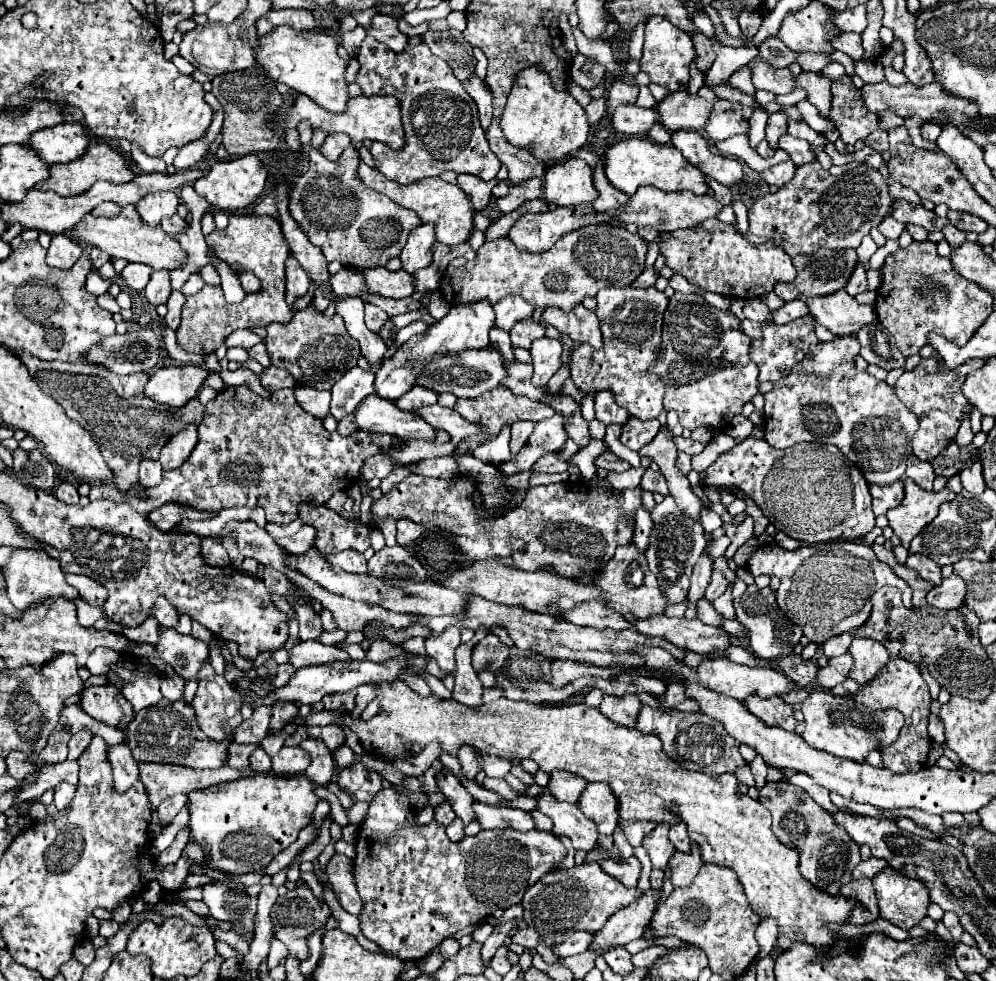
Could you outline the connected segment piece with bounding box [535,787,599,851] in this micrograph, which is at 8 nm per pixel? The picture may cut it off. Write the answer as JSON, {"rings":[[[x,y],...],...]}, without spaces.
{"rings":[[[543,787],[543,791],[535,797],[537,799],[537,811],[545,813],[553,821],[553,835],[561,837],[567,835],[575,849],[589,851],[597,843],[597,827],[591,819],[587,819],[575,803],[561,803],[549,795],[549,789]]]}

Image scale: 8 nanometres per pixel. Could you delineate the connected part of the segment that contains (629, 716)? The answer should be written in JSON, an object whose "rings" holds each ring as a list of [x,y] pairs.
{"rings":[[[605,695],[603,703],[601,703],[601,713],[605,713],[609,719],[613,719],[617,725],[625,725],[625,727],[633,727],[637,713],[639,713],[641,701],[637,699],[637,695]]]}

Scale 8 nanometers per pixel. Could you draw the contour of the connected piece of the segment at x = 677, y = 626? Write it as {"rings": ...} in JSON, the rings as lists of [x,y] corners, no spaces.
{"rings":[[[625,615],[625,619],[633,619],[633,627],[641,635],[661,637],[677,647],[703,655],[723,651],[731,645],[729,635],[721,627],[705,625],[699,619],[669,619],[665,615],[653,615],[653,619],[637,619],[635,615]]]}

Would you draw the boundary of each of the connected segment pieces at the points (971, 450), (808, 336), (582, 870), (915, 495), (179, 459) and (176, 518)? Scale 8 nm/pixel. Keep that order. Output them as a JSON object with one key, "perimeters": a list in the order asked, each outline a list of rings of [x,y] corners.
{"perimeters":[[[[951,441],[949,447],[945,447],[945,451],[941,451],[931,461],[931,465],[935,469],[935,475],[953,477],[959,471],[963,471],[965,467],[969,467],[969,463],[975,463],[977,459],[979,459],[979,451],[973,445],[959,447],[955,441]]],[[[805,315],[801,319],[795,319],[793,323],[787,325],[775,325],[775,323],[763,323],[763,337],[761,339],[753,339],[753,351],[751,351],[751,359],[753,363],[759,367],[759,381],[777,381],[783,375],[789,375],[789,371],[793,371],[793,367],[797,363],[801,363],[803,359],[809,357],[809,349],[801,343],[807,341],[817,345],[819,339],[815,337],[815,323],[811,315]]],[[[585,863],[573,869],[549,873],[525,893],[521,903],[525,909],[523,919],[529,927],[519,929],[513,935],[513,943],[535,949],[539,941],[543,941],[547,947],[561,943],[569,937],[571,931],[595,933],[613,913],[617,913],[621,907],[627,907],[629,903],[633,903],[633,899],[639,899],[641,895],[641,889],[629,889],[623,883],[617,883],[617,879],[613,879],[611,875],[605,875],[605,871],[597,863]]],[[[911,479],[903,481],[905,485],[905,499],[901,505],[891,509],[887,513],[889,527],[893,533],[901,539],[903,547],[909,547],[911,539],[935,519],[939,505],[945,501],[953,501],[955,493],[949,489],[943,491],[925,491],[919,485],[915,485]]],[[[195,425],[173,435],[171,441],[161,449],[159,461],[163,465],[163,471],[171,471],[171,469],[181,467],[195,445],[197,445],[197,427]]],[[[167,503],[159,509],[153,509],[147,519],[151,523],[155,523],[161,531],[171,531],[175,527],[175,523],[183,521],[183,519],[207,519],[215,513],[207,513],[207,511],[195,511],[189,505],[181,505],[181,503]]]]}

